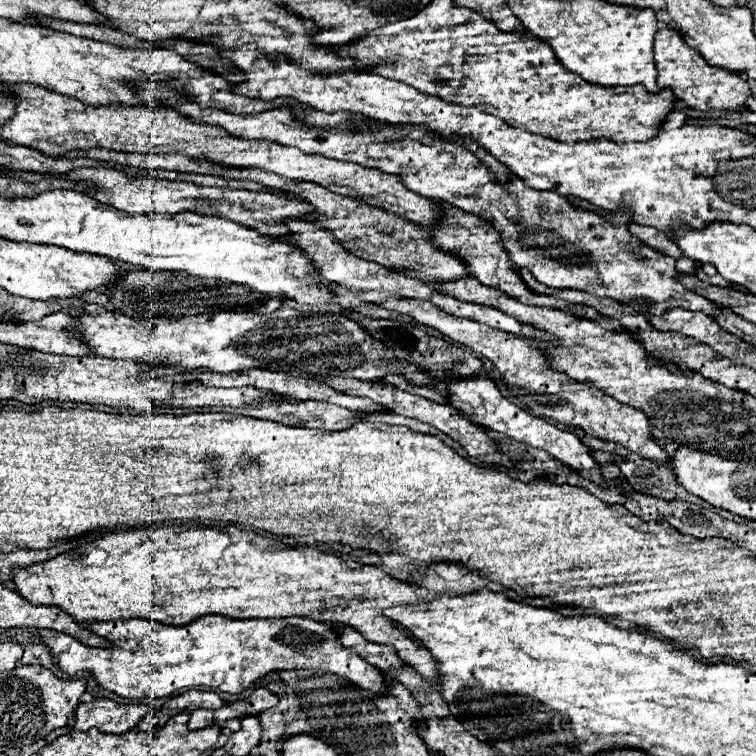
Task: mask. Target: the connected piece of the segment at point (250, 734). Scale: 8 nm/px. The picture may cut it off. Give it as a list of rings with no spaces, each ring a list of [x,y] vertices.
[[[247,716],[242,720],[240,730],[230,736],[226,745],[236,745],[250,753],[259,744],[261,732],[259,719],[255,716]]]

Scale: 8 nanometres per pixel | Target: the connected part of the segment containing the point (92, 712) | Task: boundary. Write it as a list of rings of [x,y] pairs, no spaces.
[[[94,698],[88,704],[76,708],[74,730],[98,728],[108,734],[124,734],[140,724],[140,720],[150,712],[148,704],[120,704],[108,698]]]

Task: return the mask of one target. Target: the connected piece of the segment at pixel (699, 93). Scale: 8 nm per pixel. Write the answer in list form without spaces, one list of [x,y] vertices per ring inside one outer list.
[[[662,28],[654,38],[654,62],[658,70],[658,88],[672,88],[678,100],[696,110],[738,110],[746,106],[750,88],[740,74],[710,66],[700,52],[690,48],[684,36],[674,28]]]

